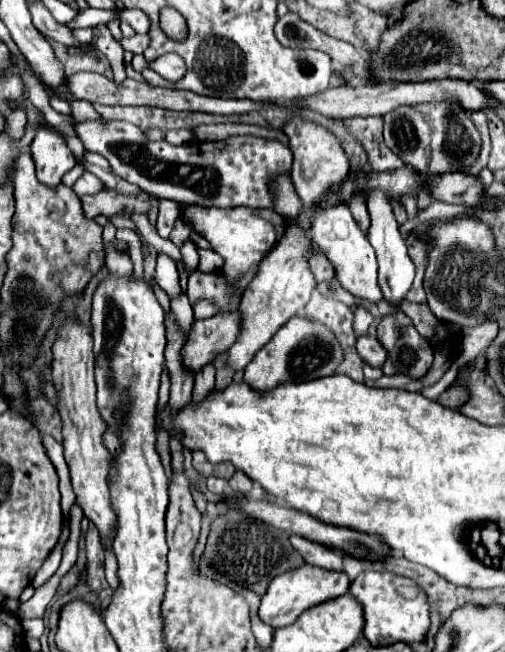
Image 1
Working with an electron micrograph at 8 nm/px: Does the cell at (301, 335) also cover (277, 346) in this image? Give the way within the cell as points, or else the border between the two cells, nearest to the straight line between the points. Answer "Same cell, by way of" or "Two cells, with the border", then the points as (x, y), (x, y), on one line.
Same cell, by way of (291, 333)

